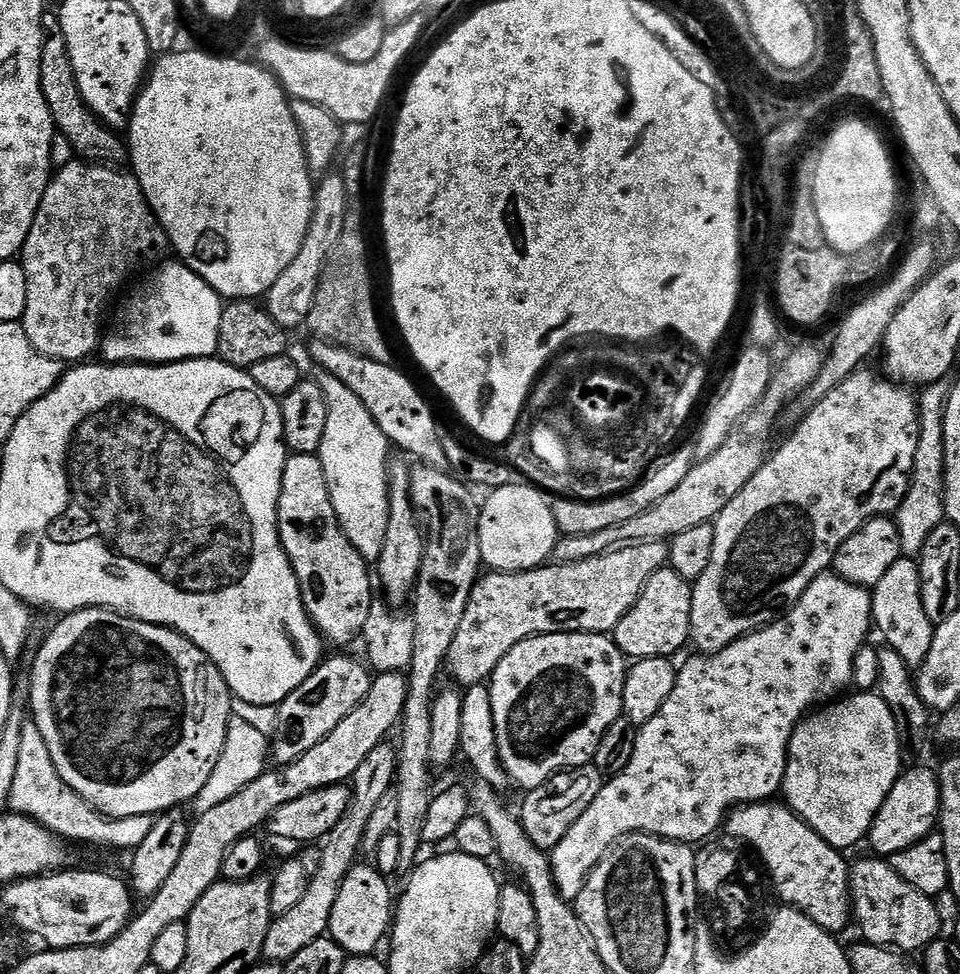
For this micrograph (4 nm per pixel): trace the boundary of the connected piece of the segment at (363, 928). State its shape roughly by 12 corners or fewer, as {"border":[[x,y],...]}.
{"border":[[357,863],[328,919],[349,957],[371,956],[394,920],[385,873]]}

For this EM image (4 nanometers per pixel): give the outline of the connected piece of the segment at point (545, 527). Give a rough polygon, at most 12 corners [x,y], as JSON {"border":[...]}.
{"border":[[531,483],[493,488],[478,522],[480,559],[525,572],[553,559],[549,497]]}

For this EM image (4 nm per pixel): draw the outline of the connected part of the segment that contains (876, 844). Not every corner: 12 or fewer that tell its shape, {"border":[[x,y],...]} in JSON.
{"border":[[901,771],[866,840],[891,858],[933,835],[940,781]]}

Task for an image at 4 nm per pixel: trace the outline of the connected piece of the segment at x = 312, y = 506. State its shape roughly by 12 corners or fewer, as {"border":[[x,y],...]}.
{"border":[[289,455],[276,513],[329,645],[361,635],[369,561],[334,514],[319,455]]}

